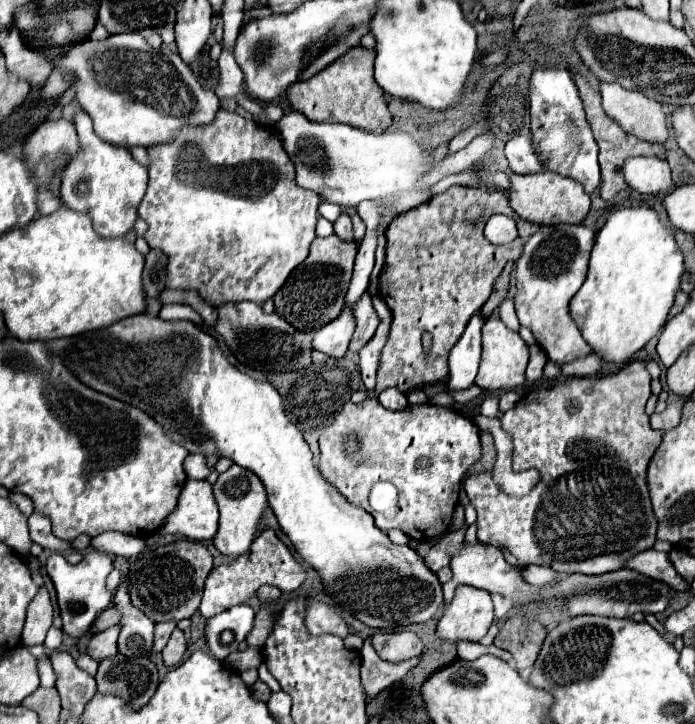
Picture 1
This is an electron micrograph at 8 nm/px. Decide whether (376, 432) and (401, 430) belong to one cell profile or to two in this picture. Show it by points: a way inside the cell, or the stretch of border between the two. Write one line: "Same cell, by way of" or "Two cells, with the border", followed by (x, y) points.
Same cell, by way of (393, 426)

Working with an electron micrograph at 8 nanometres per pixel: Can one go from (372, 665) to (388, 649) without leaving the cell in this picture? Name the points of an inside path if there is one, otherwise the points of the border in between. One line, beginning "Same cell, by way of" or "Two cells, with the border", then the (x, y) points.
Two cells, with the border (371, 637), (374, 650), (378, 653), (378, 656), (382, 660), (385, 660), (386, 662), (397, 664), (403, 661), (410, 660), (412, 658), (420, 657)

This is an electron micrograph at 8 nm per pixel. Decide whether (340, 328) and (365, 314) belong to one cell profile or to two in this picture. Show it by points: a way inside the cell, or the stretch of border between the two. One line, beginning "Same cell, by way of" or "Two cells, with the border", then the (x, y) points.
Two cells, with the border (349, 352), (349, 345), (356, 329), (356, 319), (354, 316), (352, 306)

